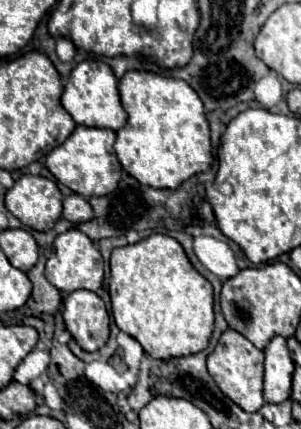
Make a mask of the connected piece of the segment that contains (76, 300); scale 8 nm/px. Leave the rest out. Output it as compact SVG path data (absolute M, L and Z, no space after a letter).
M74 290L64 298L64 322L72 338L88 352L102 348L110 336L104 300L90 290Z

